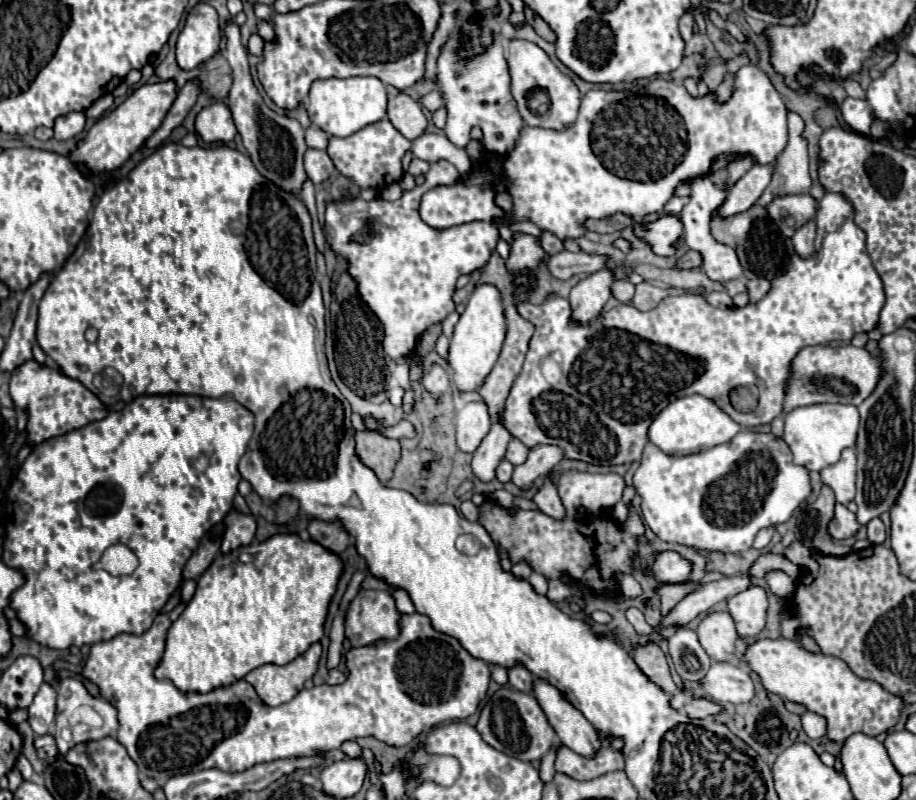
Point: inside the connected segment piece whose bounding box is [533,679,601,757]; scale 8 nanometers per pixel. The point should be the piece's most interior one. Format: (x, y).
(575, 732)

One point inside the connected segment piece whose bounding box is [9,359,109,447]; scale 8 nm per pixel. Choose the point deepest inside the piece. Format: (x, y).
(55, 404)

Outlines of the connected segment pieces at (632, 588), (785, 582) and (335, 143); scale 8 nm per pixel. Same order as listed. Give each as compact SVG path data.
M617 573L617 581L619 581L619 589L621 589L621 595L623 597L635 599L635 597L641 597L643 595L641 585L629 573Z
M779 569L767 571L765 581L767 581L767 587L771 589L771 593L777 595L777 597L785 597L785 595L789 595L797 589L797 581L791 579L785 571L779 571Z
M389 119L377 121L373 125L367 125L365 129L359 129L357 133L349 137L331 137L327 153L335 165L335 169L343 175L355 181L359 189L375 189L381 193L385 187L391 183L401 181L403 177L403 167L401 161L405 153L411 149L411 141L405 139Z

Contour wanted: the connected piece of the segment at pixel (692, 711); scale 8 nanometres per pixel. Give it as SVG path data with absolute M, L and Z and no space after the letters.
M693 699L689 707L685 707L685 713L689 717L709 717L711 713L717 713L721 707L715 703L709 703L707 699Z

